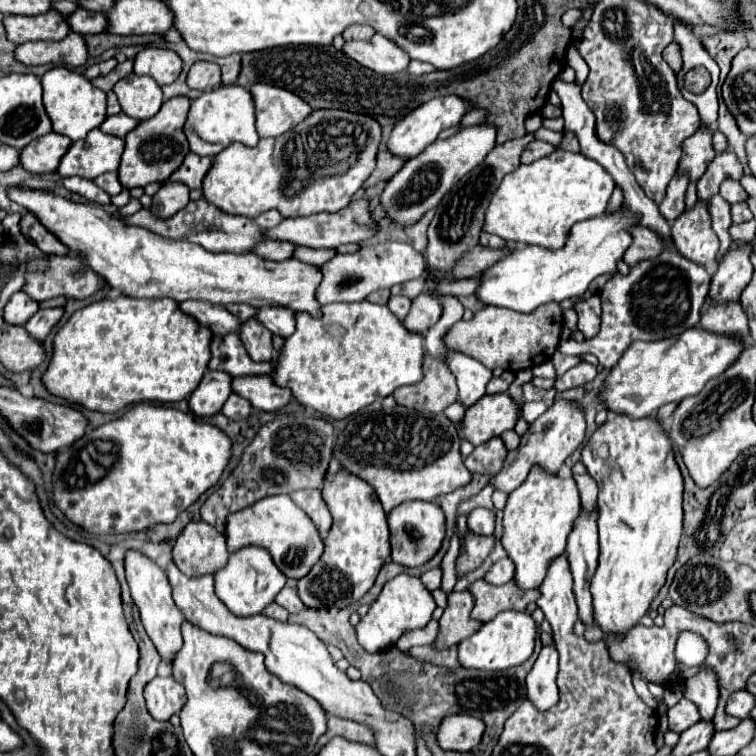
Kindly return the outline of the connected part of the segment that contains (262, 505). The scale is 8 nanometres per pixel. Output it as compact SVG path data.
M289 495L285 497L267 497L257 503L253 503L249 509L243 509L241 513L231 513L227 517L227 551L235 553L237 549L255 545L269 551L275 565L289 577L289 579L301 579L315 561L319 561L323 553L323 541L313 525L313 521L299 509Z

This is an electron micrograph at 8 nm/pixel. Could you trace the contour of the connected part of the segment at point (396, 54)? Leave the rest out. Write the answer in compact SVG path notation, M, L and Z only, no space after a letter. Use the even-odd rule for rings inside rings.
M375 33L369 41L347 41L343 51L357 63L381 75L401 73L411 63L411 57L401 47L379 33Z

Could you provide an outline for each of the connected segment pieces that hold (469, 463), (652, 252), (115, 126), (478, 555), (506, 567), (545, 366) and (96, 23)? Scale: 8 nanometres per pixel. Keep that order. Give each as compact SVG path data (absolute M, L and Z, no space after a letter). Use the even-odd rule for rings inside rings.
M493 437L491 441L473 449L473 453L465 459L465 467L471 473L481 473L481 475L487 475L493 479L501 471L501 465L505 463L507 453L509 453L509 449L505 447L503 439Z
M637 227L637 229L633 229L633 245L629 245L629 249L625 251L623 261L629 267L633 267L645 259L653 259L653 257L661 255L665 245L667 243L659 233L653 233L647 227Z
M117 113L117 115L113 115L113 117L107 117L107 119L99 125L99 129L105 131L105 133L109 133L109 135L115 135L115 137L125 137L137 123L139 123L137 119L125 115L125 113Z
M465 531L465 539L461 545L461 553L455 561L455 569L457 575L467 575L475 569L481 567L481 563L485 561L485 557L493 551L495 547L495 537L473 537L473 533Z
M503 557L489 569L489 573L485 575L485 581L493 583L493 585L503 585L503 583L511 581L513 577L515 577L513 561L509 561L509 557Z
M545 361L545 363L542 363L541 365L536 365L532 369L534 376L539 376L543 378L556 378L556 371L551 363L551 361Z
M77 9L73 15L67 17L71 29L81 35L105 33L109 29L109 21L103 13L89 13L87 9Z

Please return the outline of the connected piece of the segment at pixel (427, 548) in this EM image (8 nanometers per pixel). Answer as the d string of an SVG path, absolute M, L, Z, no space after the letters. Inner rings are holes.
M405 501L387 513L391 531L391 559L405 567L427 563L441 547L445 537L445 515L437 503L431 501Z

